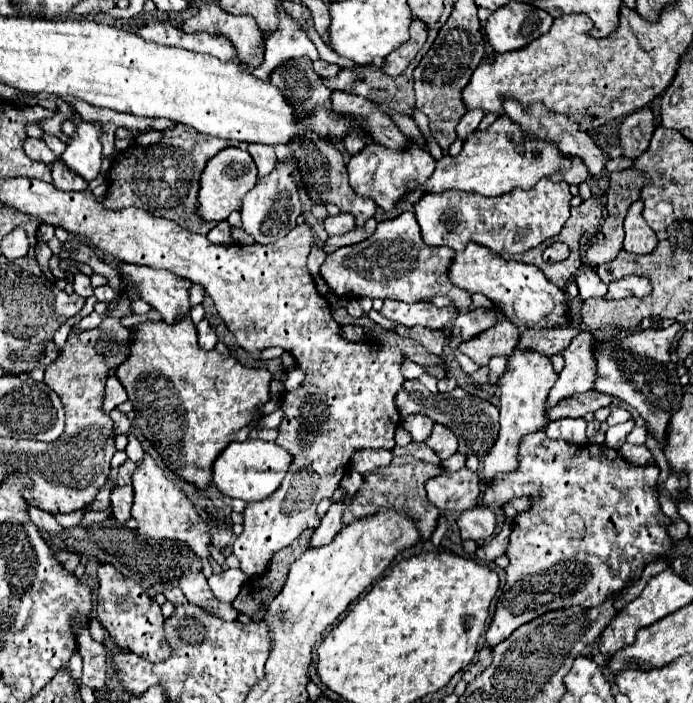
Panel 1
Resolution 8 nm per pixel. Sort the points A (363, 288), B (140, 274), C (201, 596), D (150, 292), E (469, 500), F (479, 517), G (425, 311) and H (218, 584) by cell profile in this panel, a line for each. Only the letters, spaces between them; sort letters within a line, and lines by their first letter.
A
B D
C
E
F
G
H

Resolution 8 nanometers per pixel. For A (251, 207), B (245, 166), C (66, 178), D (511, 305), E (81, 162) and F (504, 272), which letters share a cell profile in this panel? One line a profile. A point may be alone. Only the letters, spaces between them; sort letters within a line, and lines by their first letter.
A
B
C
D F
E

